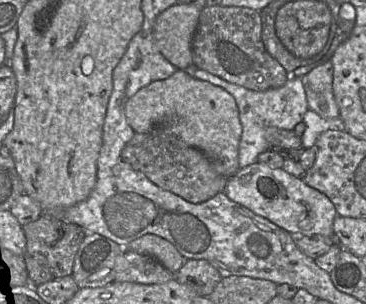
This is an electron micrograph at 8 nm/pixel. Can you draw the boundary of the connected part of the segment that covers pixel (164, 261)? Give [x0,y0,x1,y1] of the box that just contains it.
[125,234,187,275]

